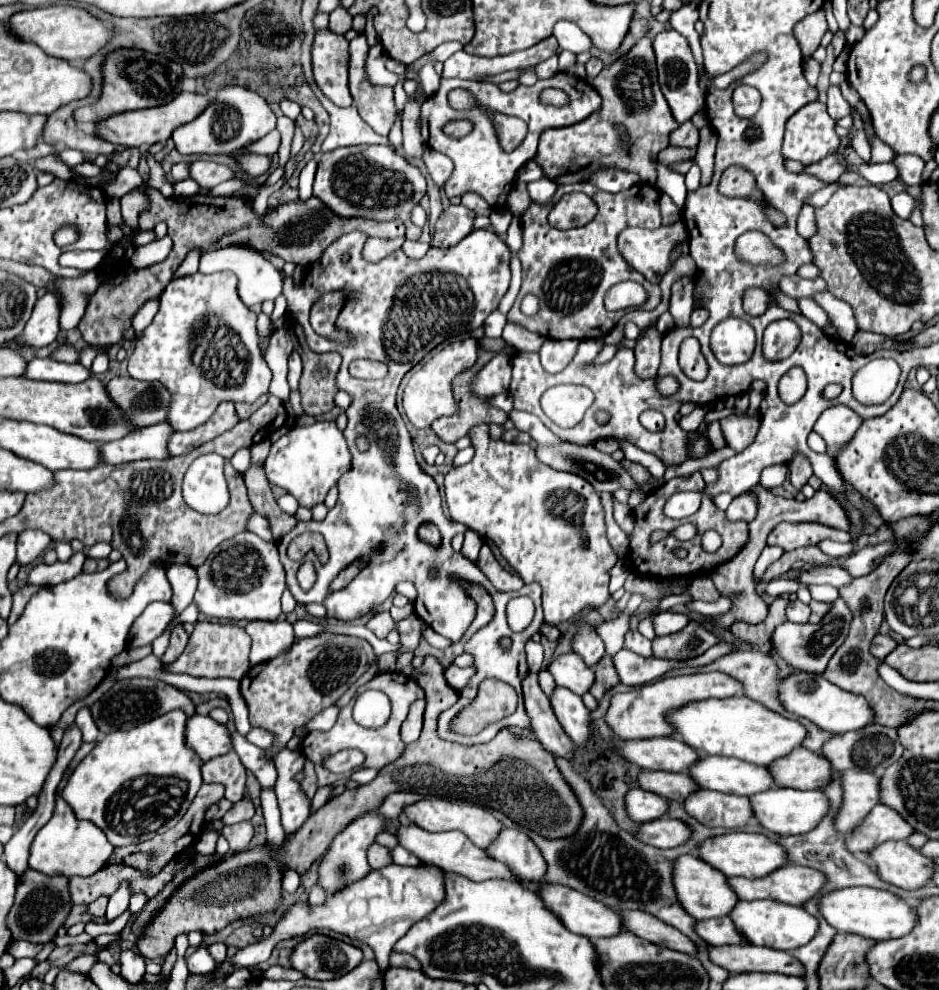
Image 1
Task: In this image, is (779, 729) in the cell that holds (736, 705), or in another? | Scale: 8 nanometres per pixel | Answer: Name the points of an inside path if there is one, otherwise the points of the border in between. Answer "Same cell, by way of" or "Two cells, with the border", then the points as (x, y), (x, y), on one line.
Same cell, by way of (757, 724)

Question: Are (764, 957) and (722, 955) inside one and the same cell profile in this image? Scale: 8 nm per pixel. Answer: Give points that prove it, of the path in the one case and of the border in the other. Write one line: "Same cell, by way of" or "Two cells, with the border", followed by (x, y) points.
Same cell, by way of (743, 953)

